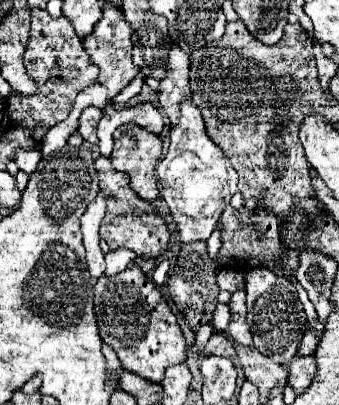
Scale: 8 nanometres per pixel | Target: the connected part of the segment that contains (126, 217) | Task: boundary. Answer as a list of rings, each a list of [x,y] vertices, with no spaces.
[[[100,156],[96,160],[96,172],[98,172],[98,180],[100,180],[100,190],[106,200],[106,216],[100,226],[100,238],[108,242],[110,250],[128,248],[128,250],[134,250],[144,260],[158,258],[160,254],[164,254],[168,248],[168,242],[170,242],[170,230],[168,230],[168,222],[160,214],[160,210],[152,202],[140,200],[132,192],[128,176],[114,170],[110,164],[110,158]]]

